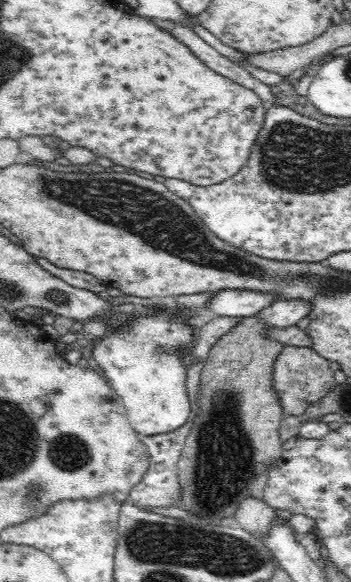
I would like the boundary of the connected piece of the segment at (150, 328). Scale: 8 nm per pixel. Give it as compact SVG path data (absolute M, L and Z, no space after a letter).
M152 310L135 314L134 321L121 332L112 332L99 339L92 348L92 355L100 365L106 384L116 392L120 407L124 408L130 426L140 435L154 435L174 431L185 424L191 413L191 403L187 395L187 369L182 360L176 356L174 349L181 347L194 347L192 328L184 322L169 319L164 313L154 313Z

